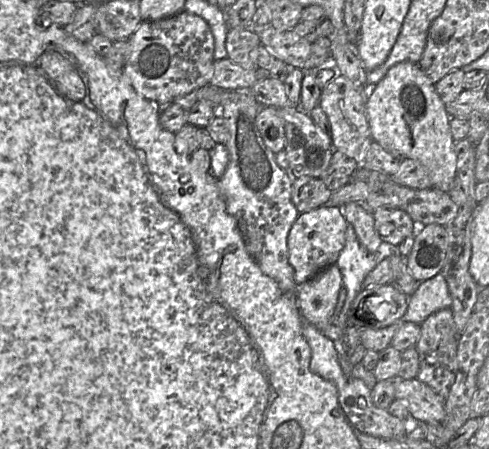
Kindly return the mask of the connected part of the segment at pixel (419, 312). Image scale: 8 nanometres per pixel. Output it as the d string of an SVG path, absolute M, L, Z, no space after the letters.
M441 272L419 282L416 290L408 298L408 307L403 315L403 321L421 323L431 314L451 308L452 299L447 282Z

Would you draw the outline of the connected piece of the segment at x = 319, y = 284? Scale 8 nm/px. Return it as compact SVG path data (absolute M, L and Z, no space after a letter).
M335 264L298 285L296 299L303 320L322 331L334 313L341 287L342 276Z

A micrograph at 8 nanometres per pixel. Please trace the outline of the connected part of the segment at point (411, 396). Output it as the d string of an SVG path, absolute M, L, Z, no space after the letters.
M394 379L395 399L406 403L411 423L443 422L445 398L418 379Z

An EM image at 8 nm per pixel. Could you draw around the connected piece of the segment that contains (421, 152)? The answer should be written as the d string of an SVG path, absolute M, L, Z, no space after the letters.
M400 62L392 66L376 85L365 87L364 95L372 141L396 157L419 161L429 173L432 188L448 193L457 175L457 155L450 131L450 116L435 84L419 65Z

